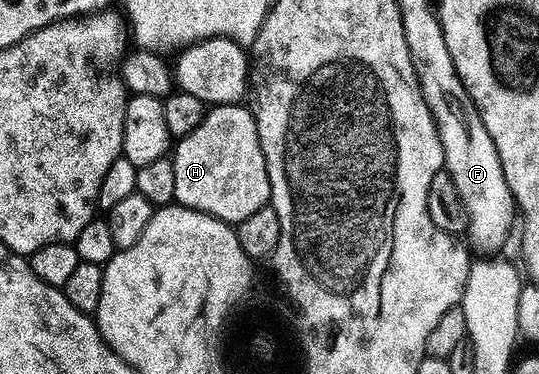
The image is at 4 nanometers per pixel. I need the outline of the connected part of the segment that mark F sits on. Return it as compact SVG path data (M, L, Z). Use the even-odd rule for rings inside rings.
M467 116L461 120L433 121L439 130L439 140L443 142L444 171L449 173L451 182L455 182L455 190L459 190L459 198L463 198L463 206L467 210L468 243L474 249L477 247L481 254L500 253L497 251L509 236L513 214L515 218L515 205L507 178L503 178L503 162L499 162L491 134Z

